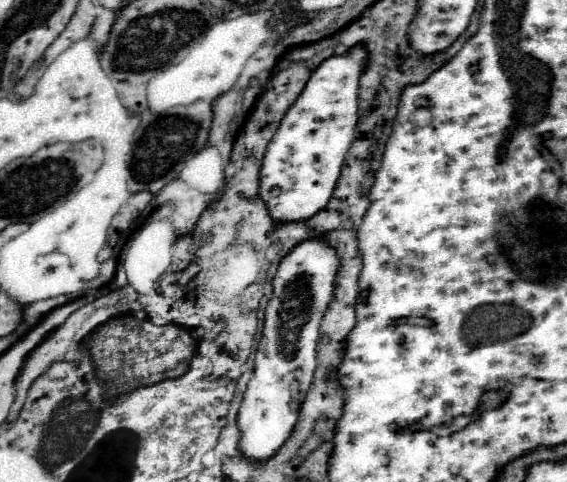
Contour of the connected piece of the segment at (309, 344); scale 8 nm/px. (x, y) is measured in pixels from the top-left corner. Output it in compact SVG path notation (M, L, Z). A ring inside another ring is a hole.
M310 239L292 249L278 265L278 273L272 281L274 295L266 305L264 337L254 359L256 369L238 411L238 429L242 431L240 451L250 461L266 461L268 457L274 457L276 449L280 449L280 445L284 445L284 441L292 435L300 405L312 385L318 327L334 297L338 263L336 251L326 239Z

